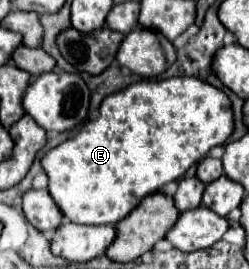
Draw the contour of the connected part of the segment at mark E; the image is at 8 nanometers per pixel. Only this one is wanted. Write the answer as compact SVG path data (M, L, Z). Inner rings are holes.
M177 76L177 78L167 78L167 80L141 80L137 84L131 84L127 86L125 90L121 92L115 92L111 96L107 96L101 106L99 106L99 116L95 120L89 120L85 122L85 126L79 130L77 136L61 142L59 146L51 148L43 158L41 158L41 166L49 178L49 194L51 198L55 200L55 204L59 206L59 210L63 212L63 216L69 220L69 222L75 222L75 224L117 224L119 220L123 220L123 216L127 216L145 196L153 194L153 192L159 192L161 186L165 186L167 182L173 182L177 178L181 178L187 168L195 162L199 162L201 158L205 158L209 154L209 150L213 146L219 146L223 144L233 132L233 112L231 112L231 102L227 98L225 92L221 92L219 88L207 84L207 82L201 82L199 78L191 78L191 76Z

